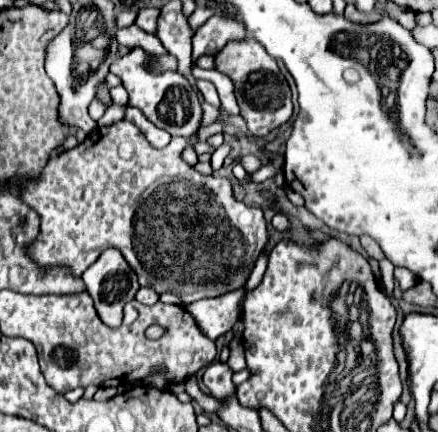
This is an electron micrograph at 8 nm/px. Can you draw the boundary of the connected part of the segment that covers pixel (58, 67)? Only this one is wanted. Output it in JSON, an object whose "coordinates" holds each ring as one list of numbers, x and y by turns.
{"coordinates":[[69,24,63,32,59,32,47,46,47,54,45,54,45,68,49,78,55,82,57,94,59,94,59,122,67,128,79,128,87,134,91,134,97,128,97,122,91,120,91,116,87,114,87,106,89,102,95,98,97,88,105,82,105,76,109,74,109,58,105,60,105,64,101,64,93,74,89,74,83,80,77,80,77,72,75,72,75,24]]}

